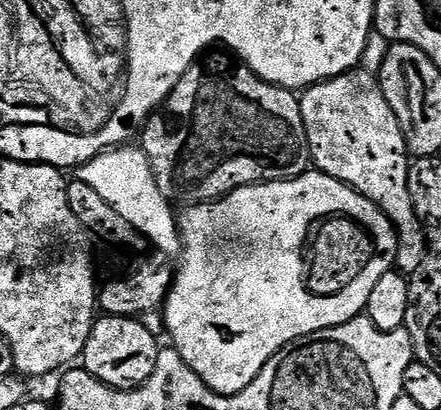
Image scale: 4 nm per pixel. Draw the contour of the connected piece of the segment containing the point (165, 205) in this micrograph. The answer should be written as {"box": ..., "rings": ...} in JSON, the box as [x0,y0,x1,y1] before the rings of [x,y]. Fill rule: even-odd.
{"box":[77,146,181,254],"rings":[[[120,146],[102,152],[88,164],[79,165],[77,178],[85,182],[85,186],[93,186],[93,190],[97,190],[97,194],[101,194],[101,198],[105,198],[105,202],[109,202],[109,206],[113,206],[113,210],[117,210],[117,214],[129,222],[129,226],[139,231],[140,237],[147,239],[148,236],[160,253],[175,254],[180,251],[181,224],[176,209],[161,194],[142,147]]]}

